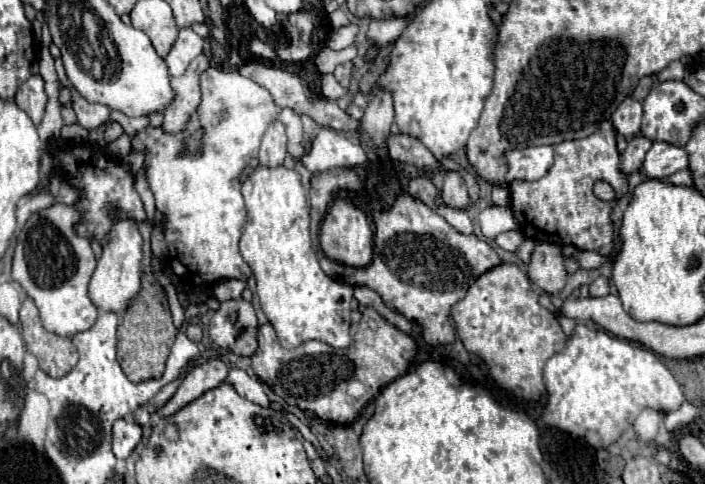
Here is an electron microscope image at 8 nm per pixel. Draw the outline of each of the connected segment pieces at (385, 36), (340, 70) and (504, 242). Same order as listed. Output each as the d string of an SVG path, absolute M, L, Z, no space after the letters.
M389 16L383 20L371 20L365 38L373 46L381 48L395 42L401 36L401 32L407 28L407 24L411 24L411 16Z
M345 62L345 64L339 64L337 68L335 68L335 78L337 78L337 82L341 84L341 86L349 86L349 74L353 72L353 64L351 62Z
M509 230L509 232L501 232L497 238L495 238L497 246L501 246L503 250L509 250L509 252L517 252L519 244L523 242L523 234L519 230Z

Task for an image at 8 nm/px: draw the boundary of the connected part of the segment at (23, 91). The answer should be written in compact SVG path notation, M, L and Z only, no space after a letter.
M31 76L29 80L25 80L19 86L19 92L15 94L15 104L19 104L19 108L23 108L23 112L27 112L33 120L33 124L37 126L45 114L45 104L47 104L47 96L43 90L43 78Z

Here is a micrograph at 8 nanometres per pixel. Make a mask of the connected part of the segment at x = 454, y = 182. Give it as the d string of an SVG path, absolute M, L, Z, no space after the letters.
M445 172L445 182L441 190L441 198L449 208L465 210L469 206L469 194L463 178L457 172Z

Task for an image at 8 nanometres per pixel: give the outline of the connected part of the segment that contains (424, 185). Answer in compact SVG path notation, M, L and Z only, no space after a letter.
M419 176L419 178L413 178L409 182L409 190L407 190L409 196L415 196L417 200L421 200L423 204L427 204L429 208L435 206L435 196L437 196L437 190L431 182L431 178L427 176Z

